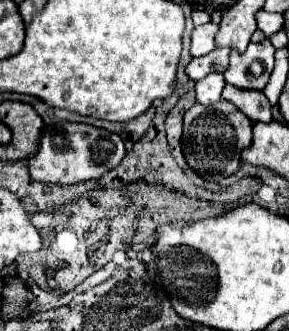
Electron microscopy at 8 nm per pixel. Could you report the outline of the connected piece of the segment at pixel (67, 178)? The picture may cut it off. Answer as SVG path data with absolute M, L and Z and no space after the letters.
M58 122L56 126L44 128L40 138L40 150L32 158L28 158L28 168L32 180L70 186L102 178L106 172L118 166L124 154L126 154L124 142L118 134L112 134L108 130L98 130L88 124Z

